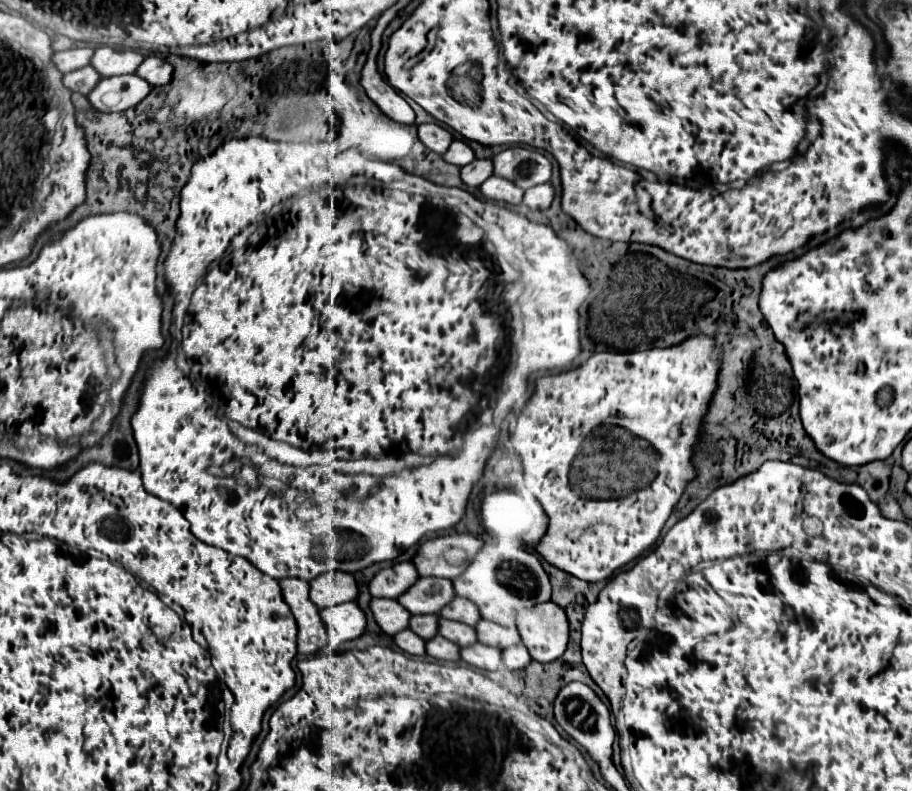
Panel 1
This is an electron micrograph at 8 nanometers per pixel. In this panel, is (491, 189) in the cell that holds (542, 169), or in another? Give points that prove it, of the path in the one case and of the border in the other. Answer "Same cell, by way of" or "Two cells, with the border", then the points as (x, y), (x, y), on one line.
Two cells, with the border (493, 175), (505, 178), (507, 181), (513, 182), (516, 186), (519, 186), (520, 188), (522, 188), (522, 190), (525, 191)

